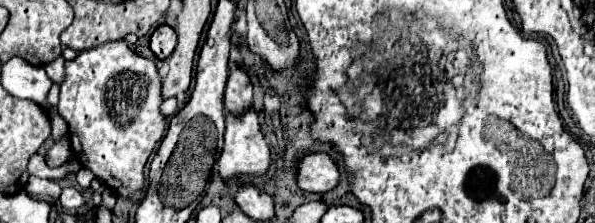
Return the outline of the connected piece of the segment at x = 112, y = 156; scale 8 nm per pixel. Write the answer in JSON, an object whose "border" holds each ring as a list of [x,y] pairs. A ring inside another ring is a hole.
{"border":[[[125,40],[107,42],[103,46],[81,52],[75,60],[65,62],[65,78],[59,84],[61,98],[57,112],[69,126],[69,140],[75,160],[87,170],[91,170],[99,180],[103,180],[119,196],[129,198],[133,192],[143,188],[143,168],[155,148],[155,144],[165,134],[165,116],[161,116],[161,80],[153,60],[137,56],[129,50]]]}

